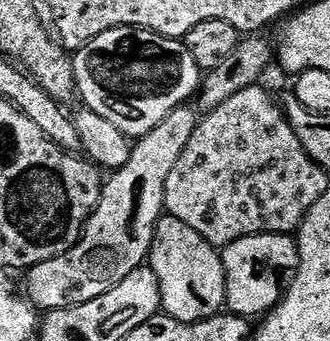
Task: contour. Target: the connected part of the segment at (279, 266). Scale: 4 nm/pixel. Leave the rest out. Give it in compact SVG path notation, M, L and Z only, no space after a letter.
M254 234L233 240L222 247L221 257L225 274L226 309L238 318L255 320L266 316L279 304L285 287L295 277L295 269L299 267L299 243L289 234Z

